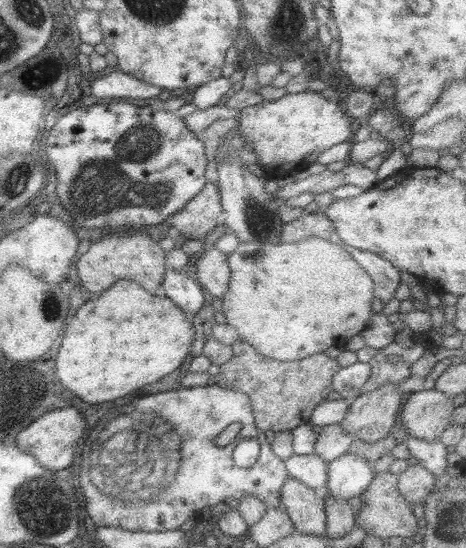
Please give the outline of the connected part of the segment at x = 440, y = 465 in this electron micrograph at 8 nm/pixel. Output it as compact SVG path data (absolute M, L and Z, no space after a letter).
M407 435L404 443L406 443L411 462L419 464L434 477L443 475L443 471L447 468L445 462L447 455L445 446L439 439L426 442Z

